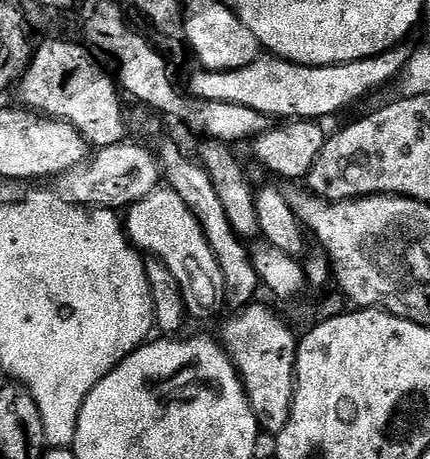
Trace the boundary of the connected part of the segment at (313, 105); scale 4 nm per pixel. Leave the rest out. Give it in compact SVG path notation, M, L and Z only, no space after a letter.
M403 43L375 57L339 65L301 65L283 57L259 55L248 67L236 71L197 71L190 77L188 93L201 102L252 107L252 111L260 111L271 119L323 119L389 86L406 68L411 52L411 46Z

